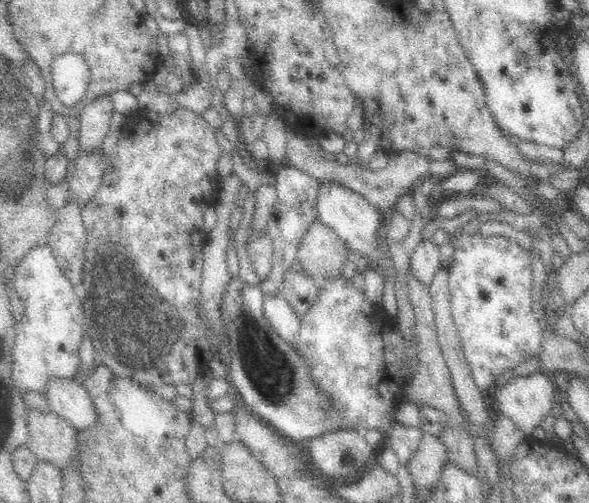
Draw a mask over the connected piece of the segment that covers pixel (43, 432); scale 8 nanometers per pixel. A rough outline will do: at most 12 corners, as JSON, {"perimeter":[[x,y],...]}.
{"perimeter":[[34,403],[27,411],[27,447],[63,471],[80,432]]}

